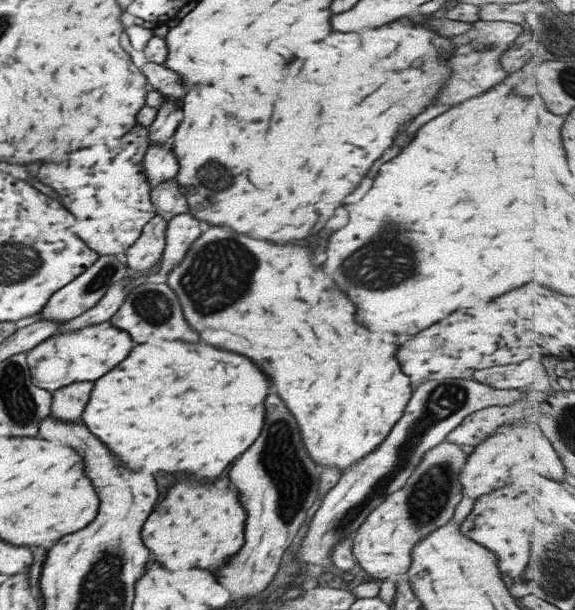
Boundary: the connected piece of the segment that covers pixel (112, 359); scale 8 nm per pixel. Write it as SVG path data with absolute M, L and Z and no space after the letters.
M109 321L57 334L55 337L49 336L49 339L27 353L26 363L30 370L32 384L52 393L73 382L93 381L95 383L101 375L111 371L129 355L133 343L127 331L115 327Z

